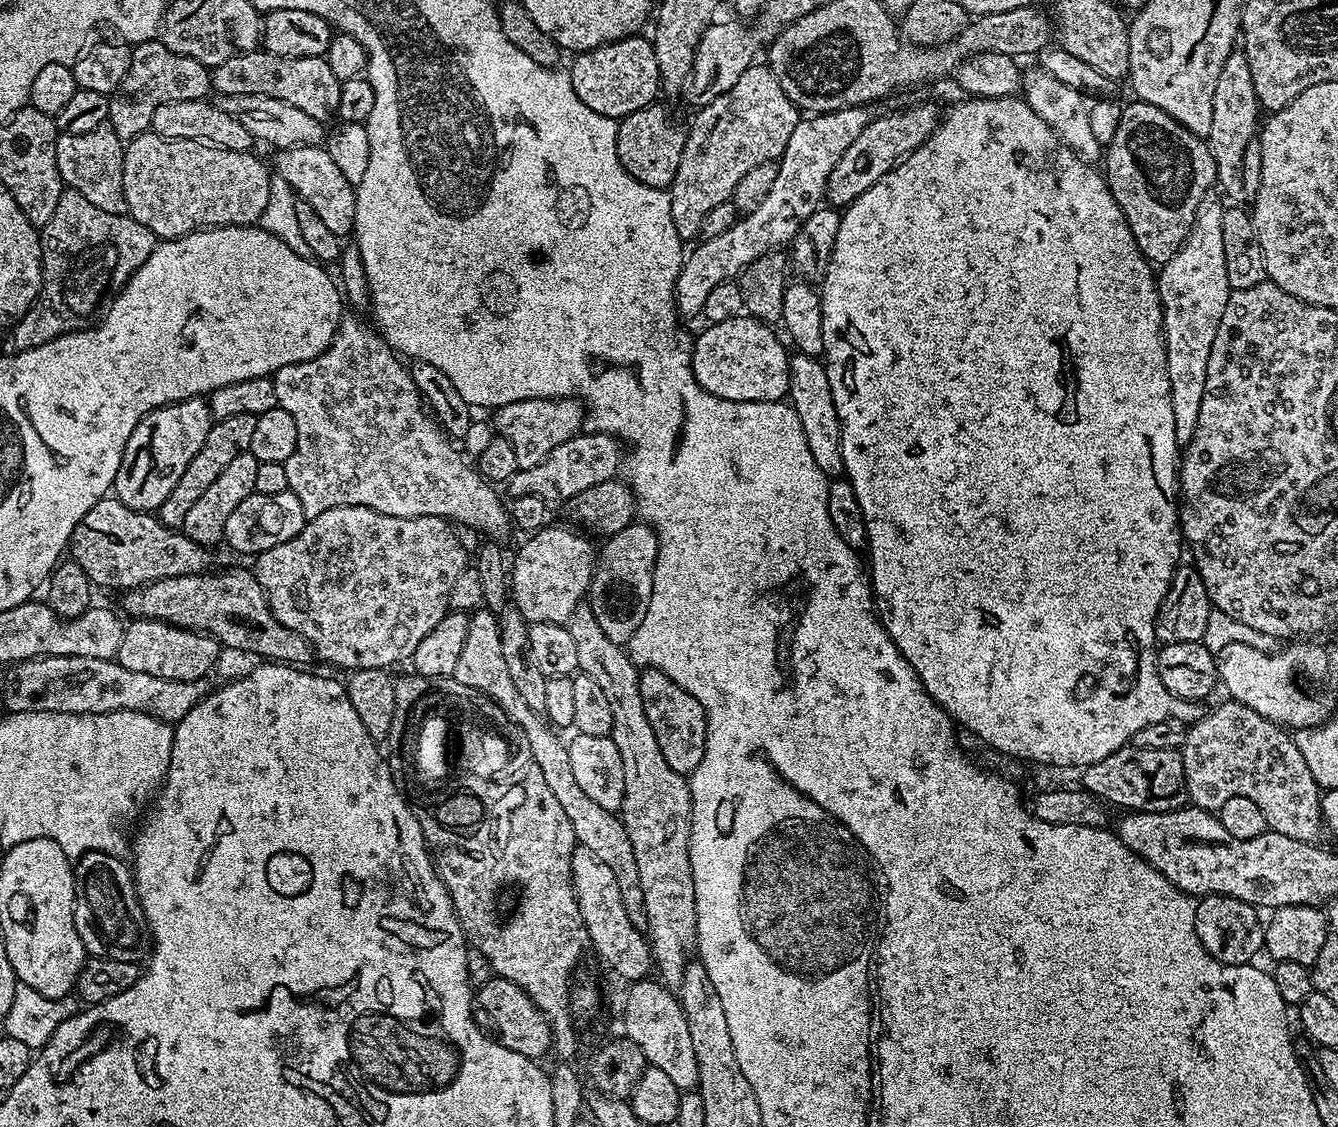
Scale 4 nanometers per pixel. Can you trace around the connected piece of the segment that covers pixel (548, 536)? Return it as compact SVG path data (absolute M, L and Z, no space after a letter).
M549 523L539 532L531 533L528 540L516 552L516 561L510 564L510 600L514 607L524 615L529 624L550 622L567 625L570 614L587 597L588 587L592 585L592 572L596 569L597 549L587 540L583 531L567 528L564 524Z

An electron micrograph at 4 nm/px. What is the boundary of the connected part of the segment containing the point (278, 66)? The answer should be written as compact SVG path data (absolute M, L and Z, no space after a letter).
M265 50L243 52L234 58L226 58L226 62L211 69L211 73L212 92L220 96L266 94L270 98L290 102L290 106L298 106L298 110L306 110L310 118L318 118L322 122L333 119L338 110L341 80L334 76L324 56L286 58Z

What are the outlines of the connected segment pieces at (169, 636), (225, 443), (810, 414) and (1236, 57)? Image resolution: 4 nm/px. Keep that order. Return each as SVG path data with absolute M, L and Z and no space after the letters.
M136 618L131 623L125 627L122 646L115 657L122 666L126 666L126 670L173 678L204 678L222 653L220 641L205 632L191 632L188 628L179 628L161 620Z
M234 414L213 423L210 434L206 434L206 442L202 442L202 450L194 454L190 466L186 466L182 478L178 478L174 490L170 490L166 502L162 502L158 509L160 520L166 527L183 529L186 514L194 507L194 502L198 502L199 496L218 479L218 474L222 474L226 466L230 466L230 462L234 462L234 458L238 458L238 454L248 451L250 438L254 438L254 429L258 427L256 418L254 414Z
M793 355L788 365L790 386L787 399L798 414L798 422L802 422L802 434L806 434L806 446L810 446L810 454L814 454L814 462L818 462L825 476L839 477L844 470L842 438L838 410L834 406L834 398L830 390L830 378L826 374L823 363L814 356Z
M1233 50L1230 58L1226 58L1226 66L1222 66L1222 74L1218 74L1218 82L1214 86L1214 111L1206 137L1216 167L1216 184L1232 199L1229 201L1245 199L1242 158L1249 142L1257 139L1261 110L1260 99L1254 94L1254 78L1250 78L1250 62L1242 50Z

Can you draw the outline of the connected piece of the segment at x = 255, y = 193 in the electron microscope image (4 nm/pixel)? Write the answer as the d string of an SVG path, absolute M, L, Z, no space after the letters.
M151 130L143 132L142 135L135 136L134 139L127 141L124 149L122 182L124 183L124 197L128 203L127 215L134 217L138 222L142 222L142 226L146 226L160 240L176 240L180 236L185 236L205 226L219 226L222 224L255 225L266 210L266 198L270 198L270 182L273 173L270 171L269 165L267 168L258 157L252 155L251 151L235 152L225 148L215 148L213 144L199 144L193 140L167 140Z

